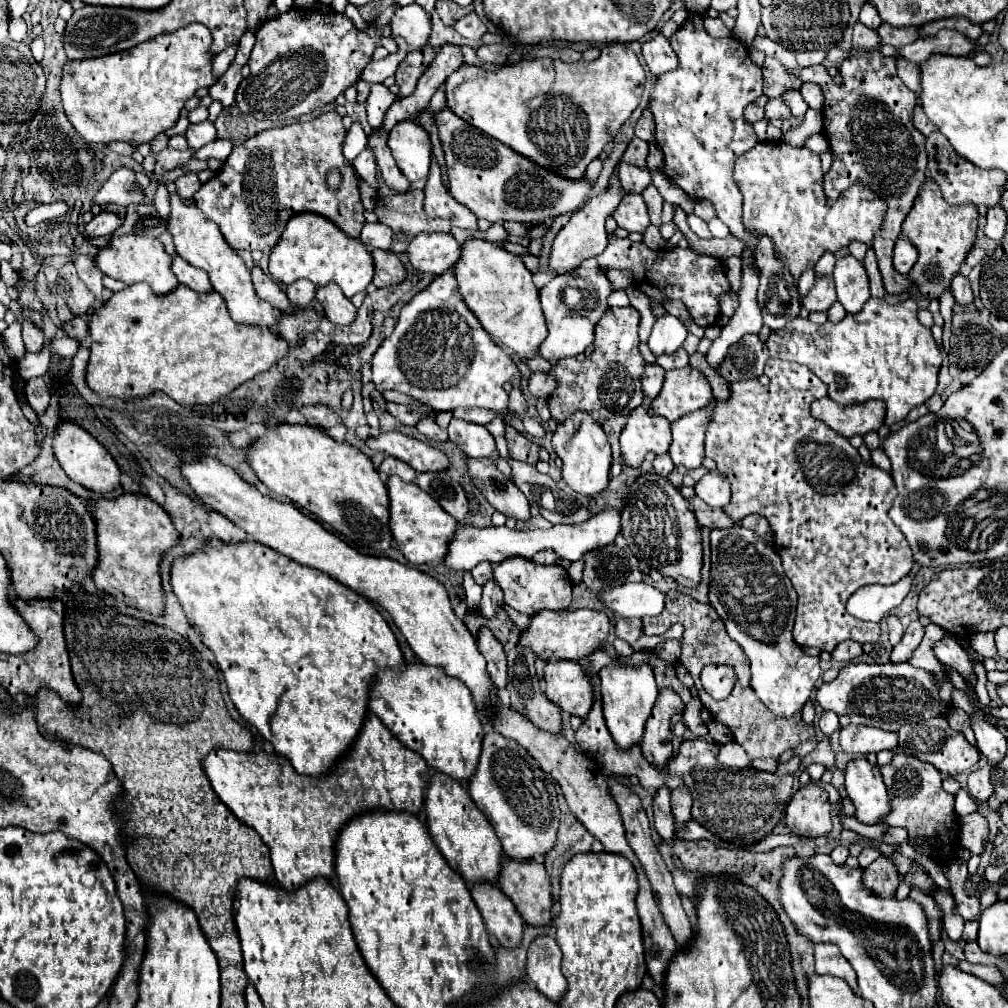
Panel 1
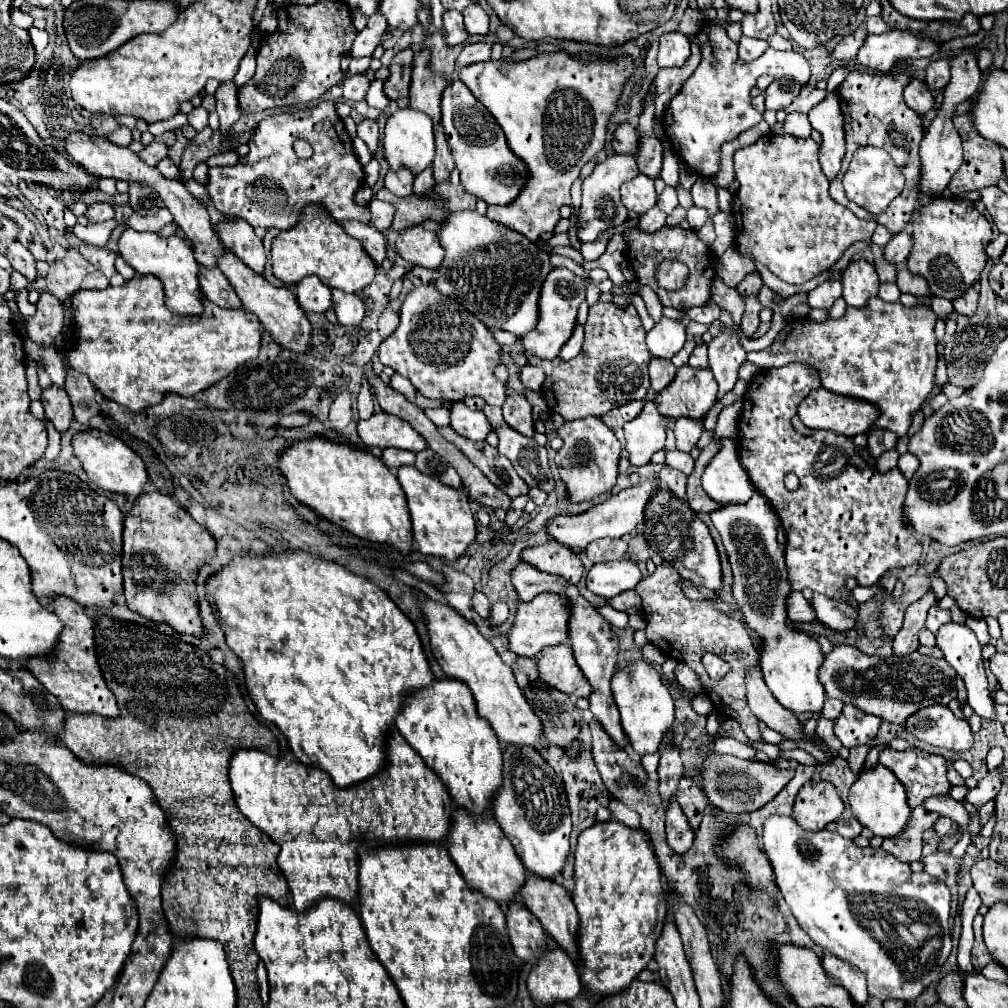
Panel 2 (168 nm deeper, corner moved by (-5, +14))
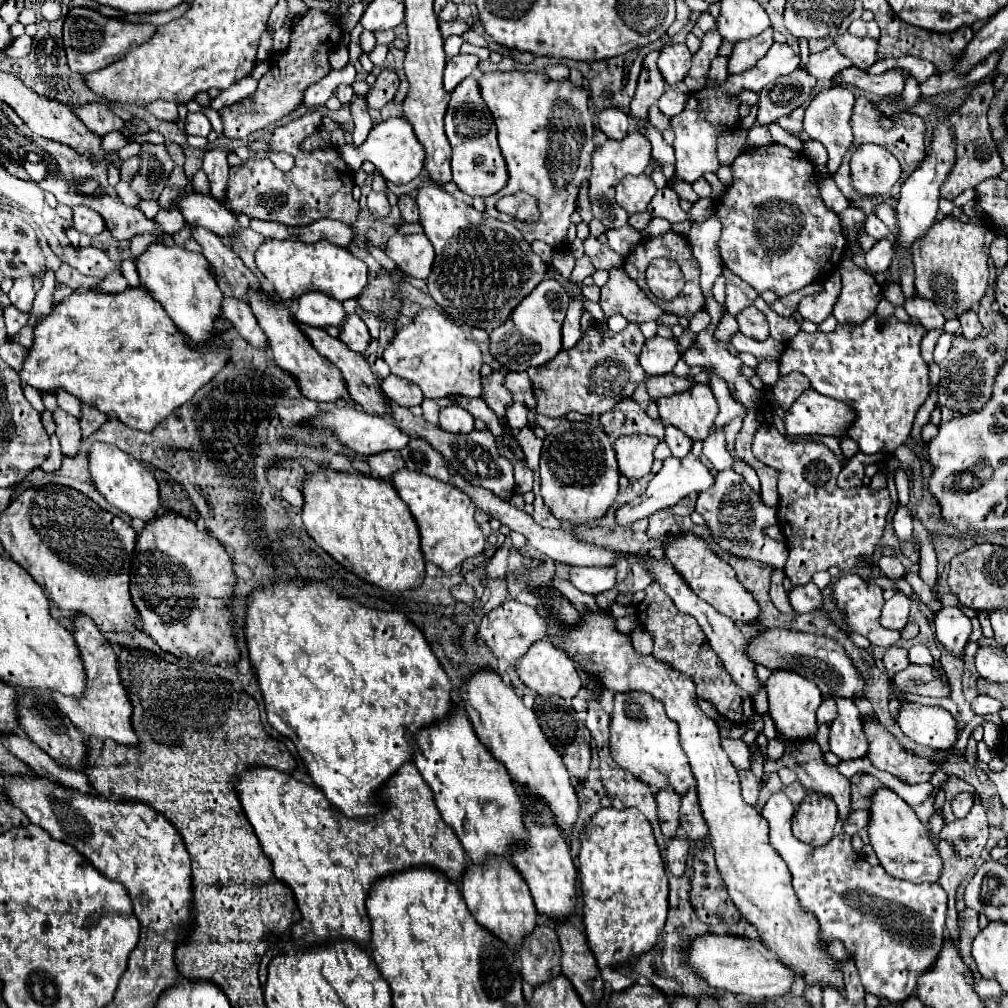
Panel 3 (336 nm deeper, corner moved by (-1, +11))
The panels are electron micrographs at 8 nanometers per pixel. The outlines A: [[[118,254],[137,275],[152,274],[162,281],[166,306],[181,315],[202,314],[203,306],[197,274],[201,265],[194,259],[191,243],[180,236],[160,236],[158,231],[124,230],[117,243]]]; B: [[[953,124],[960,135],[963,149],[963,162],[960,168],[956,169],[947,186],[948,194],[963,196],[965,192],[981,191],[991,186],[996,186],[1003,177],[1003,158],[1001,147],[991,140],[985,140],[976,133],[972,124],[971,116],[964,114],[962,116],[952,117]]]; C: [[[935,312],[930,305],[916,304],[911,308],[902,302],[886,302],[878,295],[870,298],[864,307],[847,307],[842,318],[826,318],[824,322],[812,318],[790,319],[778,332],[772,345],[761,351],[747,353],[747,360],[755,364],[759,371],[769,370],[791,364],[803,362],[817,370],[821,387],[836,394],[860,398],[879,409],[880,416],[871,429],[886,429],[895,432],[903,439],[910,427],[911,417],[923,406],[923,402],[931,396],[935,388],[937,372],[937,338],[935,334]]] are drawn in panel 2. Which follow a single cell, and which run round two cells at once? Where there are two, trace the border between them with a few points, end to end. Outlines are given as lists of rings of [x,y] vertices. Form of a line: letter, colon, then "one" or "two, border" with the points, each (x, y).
A: one
B: one
C: one

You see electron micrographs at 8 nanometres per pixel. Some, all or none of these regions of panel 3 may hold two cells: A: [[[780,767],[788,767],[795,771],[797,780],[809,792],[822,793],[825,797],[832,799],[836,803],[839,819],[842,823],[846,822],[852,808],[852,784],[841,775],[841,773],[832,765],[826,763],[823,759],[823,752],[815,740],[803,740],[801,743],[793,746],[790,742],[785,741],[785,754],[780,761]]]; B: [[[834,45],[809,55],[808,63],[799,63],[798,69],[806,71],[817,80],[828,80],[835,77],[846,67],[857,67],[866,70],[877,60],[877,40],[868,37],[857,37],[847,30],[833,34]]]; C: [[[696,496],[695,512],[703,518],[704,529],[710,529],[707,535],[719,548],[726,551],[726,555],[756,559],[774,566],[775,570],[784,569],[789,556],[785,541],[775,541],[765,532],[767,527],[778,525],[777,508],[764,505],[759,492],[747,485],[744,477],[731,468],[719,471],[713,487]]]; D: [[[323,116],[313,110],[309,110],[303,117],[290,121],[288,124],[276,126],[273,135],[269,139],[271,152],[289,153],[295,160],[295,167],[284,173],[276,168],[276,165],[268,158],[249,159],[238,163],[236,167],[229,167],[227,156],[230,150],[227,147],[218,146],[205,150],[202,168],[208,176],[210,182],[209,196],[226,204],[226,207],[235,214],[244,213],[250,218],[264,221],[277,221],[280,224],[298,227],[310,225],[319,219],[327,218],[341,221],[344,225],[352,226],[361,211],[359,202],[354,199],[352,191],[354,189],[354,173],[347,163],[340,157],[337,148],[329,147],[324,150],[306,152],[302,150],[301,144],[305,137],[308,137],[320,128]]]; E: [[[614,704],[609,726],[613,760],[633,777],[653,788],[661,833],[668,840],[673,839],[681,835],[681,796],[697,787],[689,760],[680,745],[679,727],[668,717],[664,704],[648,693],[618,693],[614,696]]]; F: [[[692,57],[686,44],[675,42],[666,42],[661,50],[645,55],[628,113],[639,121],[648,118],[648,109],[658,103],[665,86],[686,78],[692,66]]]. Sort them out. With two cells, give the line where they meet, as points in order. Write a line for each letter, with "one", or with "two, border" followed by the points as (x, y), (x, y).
A: one
B: two, border (834, 44), (843, 54), (852, 65)
C: one
D: two, border (231, 168), (228, 172), (224, 202)
E: two, border (655, 792), (659, 788), (668, 785), (680, 796)
F: two, border (659, 50), (656, 64), (660, 75), (667, 84)

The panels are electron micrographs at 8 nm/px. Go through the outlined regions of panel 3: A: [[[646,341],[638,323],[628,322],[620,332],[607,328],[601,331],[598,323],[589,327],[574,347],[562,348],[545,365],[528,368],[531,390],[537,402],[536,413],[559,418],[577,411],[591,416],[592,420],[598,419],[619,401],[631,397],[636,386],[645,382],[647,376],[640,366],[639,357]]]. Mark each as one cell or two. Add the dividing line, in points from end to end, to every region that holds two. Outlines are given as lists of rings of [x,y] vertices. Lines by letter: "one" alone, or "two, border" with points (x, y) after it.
A: one

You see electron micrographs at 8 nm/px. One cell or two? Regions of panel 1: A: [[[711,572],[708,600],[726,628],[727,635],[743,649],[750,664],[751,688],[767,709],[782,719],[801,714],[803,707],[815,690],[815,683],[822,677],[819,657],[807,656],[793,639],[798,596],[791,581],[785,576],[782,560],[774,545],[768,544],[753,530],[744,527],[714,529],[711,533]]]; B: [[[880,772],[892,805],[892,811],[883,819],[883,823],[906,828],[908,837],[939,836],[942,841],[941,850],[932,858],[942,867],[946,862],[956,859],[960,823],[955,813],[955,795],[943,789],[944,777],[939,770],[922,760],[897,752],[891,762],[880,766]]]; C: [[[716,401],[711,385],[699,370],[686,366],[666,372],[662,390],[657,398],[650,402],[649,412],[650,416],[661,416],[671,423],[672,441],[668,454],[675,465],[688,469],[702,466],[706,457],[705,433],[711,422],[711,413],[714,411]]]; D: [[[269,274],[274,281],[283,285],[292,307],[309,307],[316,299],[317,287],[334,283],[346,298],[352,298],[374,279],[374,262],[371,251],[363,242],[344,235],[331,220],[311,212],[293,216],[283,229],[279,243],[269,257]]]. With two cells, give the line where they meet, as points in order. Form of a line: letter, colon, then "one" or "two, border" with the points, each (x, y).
A: one
B: one
C: two, border (713, 399), (692, 411), (671, 423)
D: two, border (285, 287), (300, 278), (308, 279), (316, 287)

